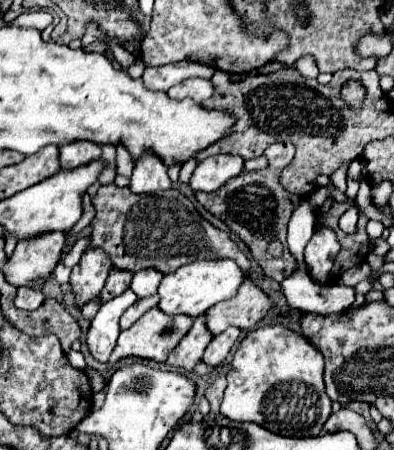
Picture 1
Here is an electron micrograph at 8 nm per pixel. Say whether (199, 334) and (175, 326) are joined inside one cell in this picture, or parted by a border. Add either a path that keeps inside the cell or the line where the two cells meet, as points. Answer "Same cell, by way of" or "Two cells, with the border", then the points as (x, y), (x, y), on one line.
Two cells, with the border (167, 361), (168, 356), (172, 353), (172, 350), (180, 343), (180, 340), (182, 340), (182, 338), (188, 333), (188, 330), (192, 328), (195, 319)

